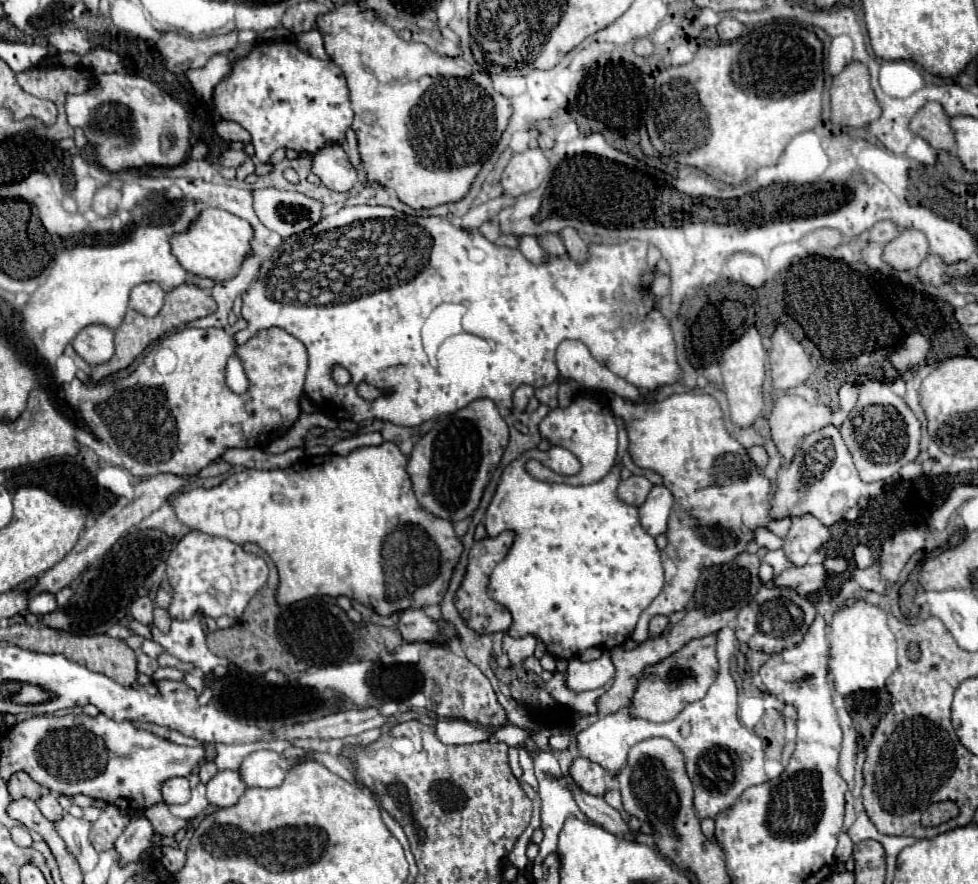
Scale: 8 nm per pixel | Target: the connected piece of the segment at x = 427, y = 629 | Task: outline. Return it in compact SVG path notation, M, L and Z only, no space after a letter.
M404 610L400 614L400 622L398 622L398 630L404 636L404 640L412 642L412 640L420 640L420 642L430 642L436 636L440 636L440 618L428 616L424 610Z

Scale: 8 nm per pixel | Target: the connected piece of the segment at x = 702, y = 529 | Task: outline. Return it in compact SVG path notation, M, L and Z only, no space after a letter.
M684 392L684 394L672 394L662 402L644 402L634 404L620 396L610 396L610 408L616 418L622 418L628 430L628 452L636 466L652 470L662 476L664 486L674 496L674 506L668 518L668 546L662 550L662 564L666 572L666 584L658 598L642 612L636 630L632 638L636 642L648 640L648 622L656 614L670 616L672 612L680 612L686 608L686 604L694 598L698 580L702 570L728 564L736 556L740 556L746 546L754 540L756 528L768 528L770 532L778 536L786 536L790 528L790 518L774 520L770 516L772 510L772 486L770 480L762 474L762 470L750 460L746 448L732 438L732 434L726 430L724 414L718 404L718 400L704 392Z

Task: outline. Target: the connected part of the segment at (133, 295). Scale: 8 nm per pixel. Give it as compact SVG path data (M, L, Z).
M156 282L138 284L130 292L130 308L144 316L156 316L164 304L164 296L166 292Z

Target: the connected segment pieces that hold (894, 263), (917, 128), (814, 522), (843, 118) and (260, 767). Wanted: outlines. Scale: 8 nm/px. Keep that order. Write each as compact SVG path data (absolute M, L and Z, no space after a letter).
M908 228L898 238L886 244L884 260L896 270L916 270L930 254L924 232Z
M926 102L912 118L910 130L916 136L922 136L932 148L954 150L956 138L954 130L950 128L950 116L938 102Z
M812 514L792 518L792 528L786 536L784 552L796 564L804 566L812 552L816 552L830 538L830 528Z
M850 62L832 78L830 120L842 126L866 126L880 118L882 110L870 86L870 72L862 62Z
M258 750L244 758L240 774L250 788L278 788L284 782L286 772L296 762L296 758L286 758L284 754L274 750Z

